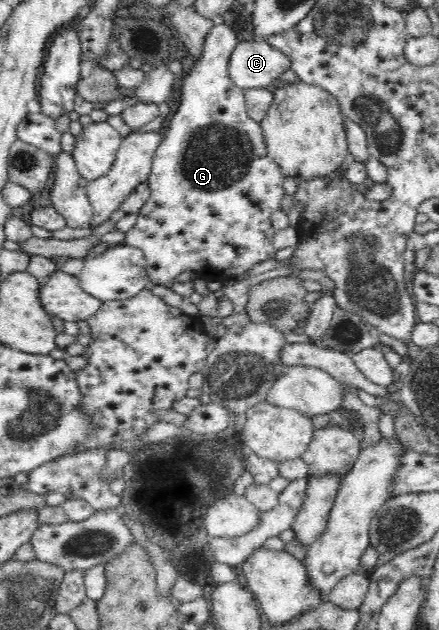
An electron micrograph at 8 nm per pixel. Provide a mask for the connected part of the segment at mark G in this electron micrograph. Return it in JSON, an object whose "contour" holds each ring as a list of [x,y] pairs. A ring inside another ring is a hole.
{"contour":[[[216,22],[211,28],[211,32],[208,34],[205,44],[203,44],[203,53],[201,53],[199,63],[194,65],[188,75],[182,79],[180,104],[174,115],[172,115],[170,126],[165,133],[165,137],[163,137],[163,141],[157,147],[155,157],[153,157],[151,173],[148,179],[151,195],[147,203],[139,210],[136,224],[126,233],[127,236],[123,245],[135,247],[137,250],[143,251],[146,260],[146,273],[149,280],[155,285],[171,288],[175,278],[186,271],[195,273],[198,279],[205,280],[205,282],[214,280],[223,283],[246,273],[251,267],[257,266],[257,263],[264,263],[265,261],[274,259],[278,251],[273,246],[276,230],[271,225],[271,215],[274,211],[279,210],[281,203],[283,203],[283,197],[286,194],[283,188],[285,176],[281,172],[281,167],[267,153],[261,124],[249,117],[244,91],[231,81],[228,72],[229,56],[238,44],[237,40],[235,29],[231,25],[225,24],[225,22]]]}

